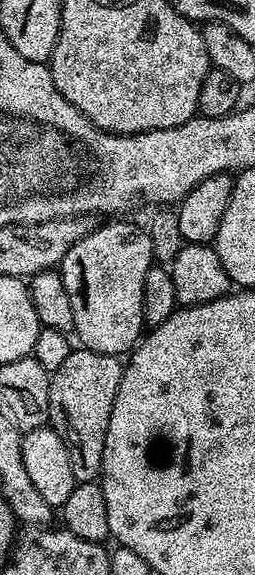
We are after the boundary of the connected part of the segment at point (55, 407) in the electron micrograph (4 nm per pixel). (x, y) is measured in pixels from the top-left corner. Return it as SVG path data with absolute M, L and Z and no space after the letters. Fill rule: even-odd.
M74 349L64 365L50 376L49 426L68 449L75 483L93 483L102 474L104 437L108 433L108 417L112 417L123 366L123 360L117 355Z

